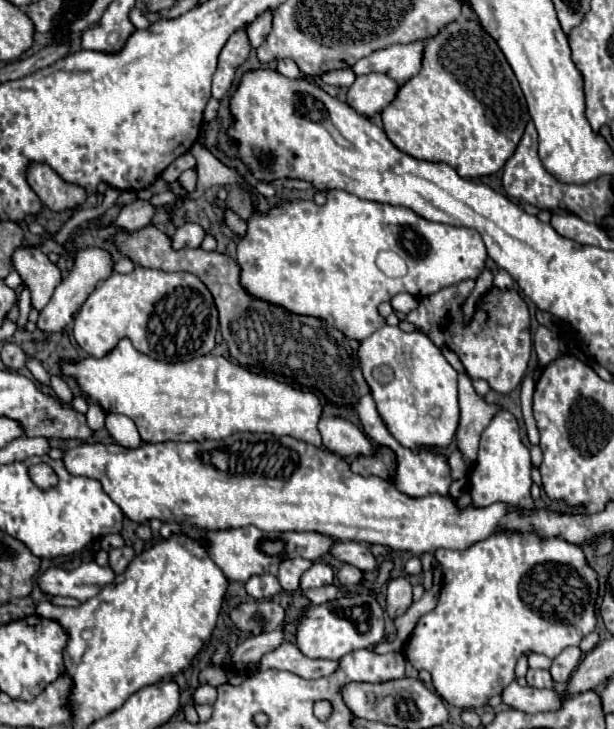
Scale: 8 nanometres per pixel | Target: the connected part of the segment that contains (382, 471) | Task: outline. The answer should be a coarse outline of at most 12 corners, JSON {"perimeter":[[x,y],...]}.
{"perimeter":[[379,447],[373,457],[355,457],[351,471],[391,479],[395,455]]}

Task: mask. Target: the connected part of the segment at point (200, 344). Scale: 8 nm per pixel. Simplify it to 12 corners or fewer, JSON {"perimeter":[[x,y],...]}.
{"perimeter":[[137,267],[97,285],[73,335],[95,359],[127,337],[179,363],[209,355],[213,295]]}

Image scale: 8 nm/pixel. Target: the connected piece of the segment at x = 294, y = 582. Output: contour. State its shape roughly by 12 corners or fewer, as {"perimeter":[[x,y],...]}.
{"perimeter":[[287,559],[279,567],[285,593],[301,589],[301,575],[313,563]]}

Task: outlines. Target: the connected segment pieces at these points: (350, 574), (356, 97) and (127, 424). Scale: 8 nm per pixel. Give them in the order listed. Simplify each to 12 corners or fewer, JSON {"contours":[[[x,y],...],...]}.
{"contours":[[[343,565],[337,577],[343,587],[355,587],[363,573],[353,565]],[[361,75],[347,103],[371,117],[393,103],[401,81]],[[119,413],[105,415],[105,429],[121,447],[141,445],[135,423]]]}

